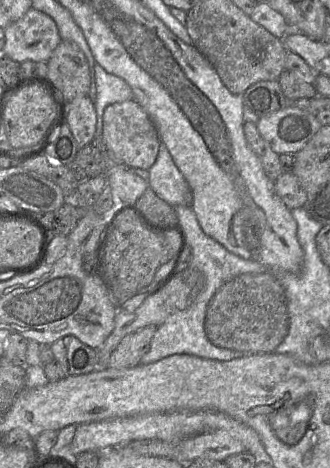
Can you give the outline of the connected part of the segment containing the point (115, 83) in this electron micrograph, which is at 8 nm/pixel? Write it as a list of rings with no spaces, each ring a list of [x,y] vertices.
[[[99,64],[94,66],[96,79],[96,98],[94,107],[96,111],[96,130],[94,137],[102,137],[103,112],[113,103],[133,100],[131,87],[123,79],[106,72]]]

